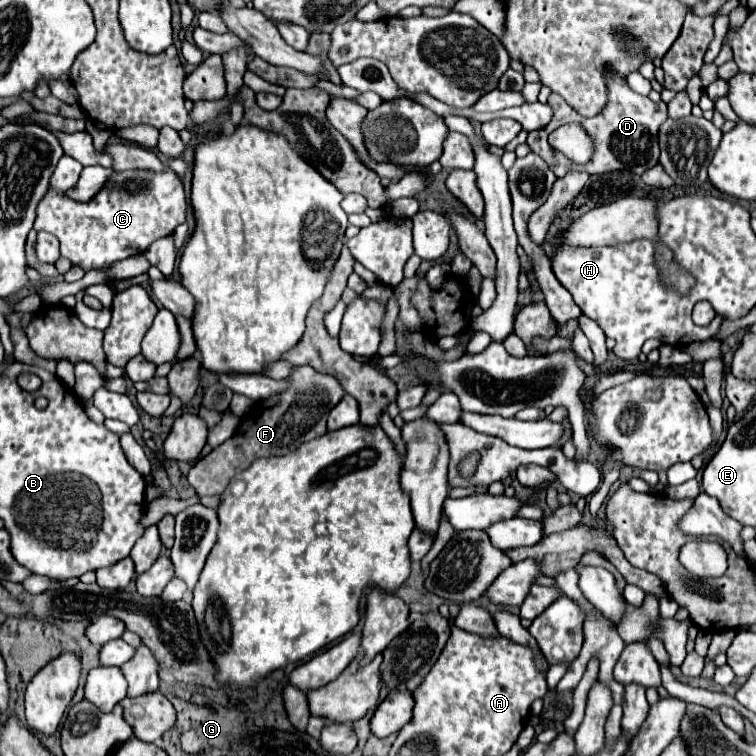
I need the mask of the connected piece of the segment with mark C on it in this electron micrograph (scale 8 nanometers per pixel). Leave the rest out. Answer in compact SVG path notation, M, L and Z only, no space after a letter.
M123 170L123 172L113 172L111 180L105 182L103 190L99 190L95 198L83 204L55 190L49 190L47 196L37 206L35 230L47 230L55 234L61 242L61 256L69 258L75 266L83 268L85 272L107 270L111 264L119 260L143 254L147 246L151 246L151 242L173 234L173 230L185 222L185 212L187 212L187 200L185 200L183 184L173 170L165 170L159 174L151 170Z

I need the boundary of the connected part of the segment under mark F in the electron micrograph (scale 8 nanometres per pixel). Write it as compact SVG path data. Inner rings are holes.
M297 366L287 380L289 386L283 392L255 402L251 410L241 418L237 432L191 466L187 478L199 496L221 494L227 488L229 480L235 474L243 472L255 458L283 456L327 432L327 414L331 408L335 408L335 404L339 404L345 394L337 378L319 374L311 366Z

